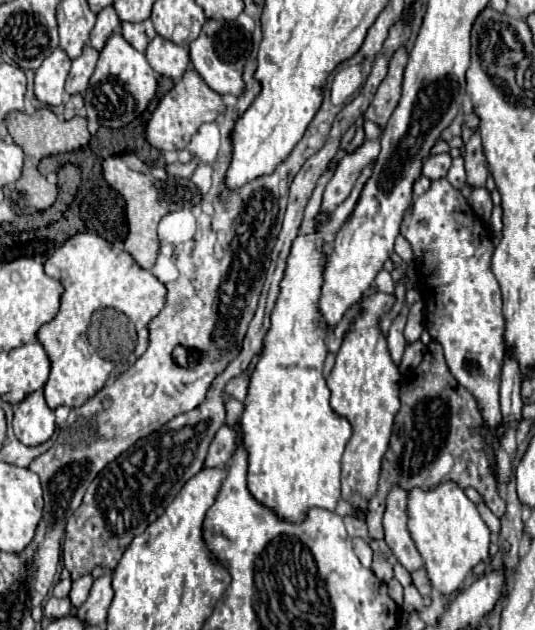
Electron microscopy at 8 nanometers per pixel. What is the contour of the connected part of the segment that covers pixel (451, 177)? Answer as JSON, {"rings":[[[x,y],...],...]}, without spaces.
{"rings":[[[455,158],[453,166],[447,174],[447,180],[455,186],[455,188],[463,188],[465,184],[465,168],[463,168],[463,158]]]}

